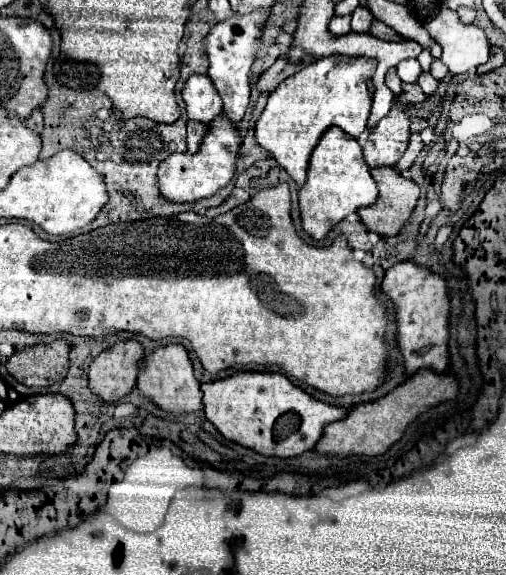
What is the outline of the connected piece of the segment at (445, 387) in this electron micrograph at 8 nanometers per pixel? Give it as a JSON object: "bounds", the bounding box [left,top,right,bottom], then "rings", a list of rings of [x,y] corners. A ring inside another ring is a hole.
{"bounds":[315,368,459,456],"rings":[[[429,368],[417,370],[403,386],[395,388],[391,394],[369,402],[369,404],[355,404],[347,410],[347,416],[343,420],[331,422],[325,426],[323,436],[315,444],[315,452],[329,454],[329,456],[381,456],[385,454],[395,442],[401,440],[405,428],[415,422],[425,410],[433,408],[435,404],[457,400],[459,394],[459,380],[453,374],[435,374]]]}

